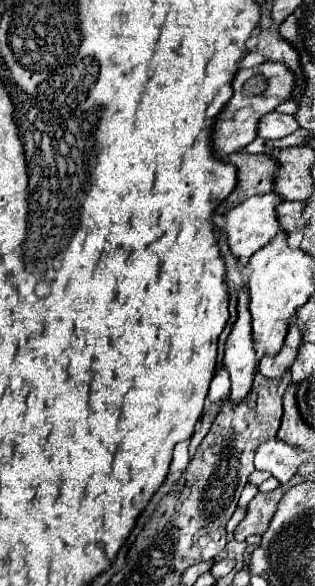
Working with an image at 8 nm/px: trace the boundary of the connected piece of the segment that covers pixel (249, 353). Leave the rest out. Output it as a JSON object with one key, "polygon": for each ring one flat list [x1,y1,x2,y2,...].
{"polygon":[[243,285,237,297,237,321,233,325,231,335,225,341,225,357,223,357,223,365,229,371,229,379,231,379,229,401,233,405,241,403,249,395,257,367,257,357,253,353,251,329,249,329,247,303,249,303,247,287]]}

